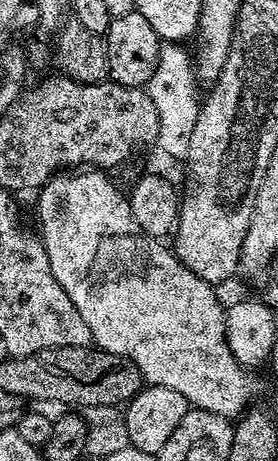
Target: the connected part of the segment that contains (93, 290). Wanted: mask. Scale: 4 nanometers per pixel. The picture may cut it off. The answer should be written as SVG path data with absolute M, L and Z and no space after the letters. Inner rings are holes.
M67 170L62 174L55 174L43 187L38 189L39 195L39 228L41 239L45 246L45 254L49 254L49 266L53 278L61 282L61 290L69 294L69 302L77 306L77 314L81 314L81 322L89 326L91 339L94 347L103 349L109 354L117 354L133 366L143 375L144 381L148 385L156 384L165 386L169 390L177 390L186 398L188 405L201 410L209 410L213 414L221 414L228 418L238 418L252 407L255 395L259 392L259 380L255 377L256 373L252 369L244 367L233 358L233 354L227 345L227 335L225 334L225 304L219 301L219 296L212 285L207 284L197 274L193 274L176 258L174 251L170 247L163 245L162 239L146 236L142 230L135 225L135 220L131 216L131 205L128 197L123 196L115 189L115 184L110 180L108 173L103 170Z

